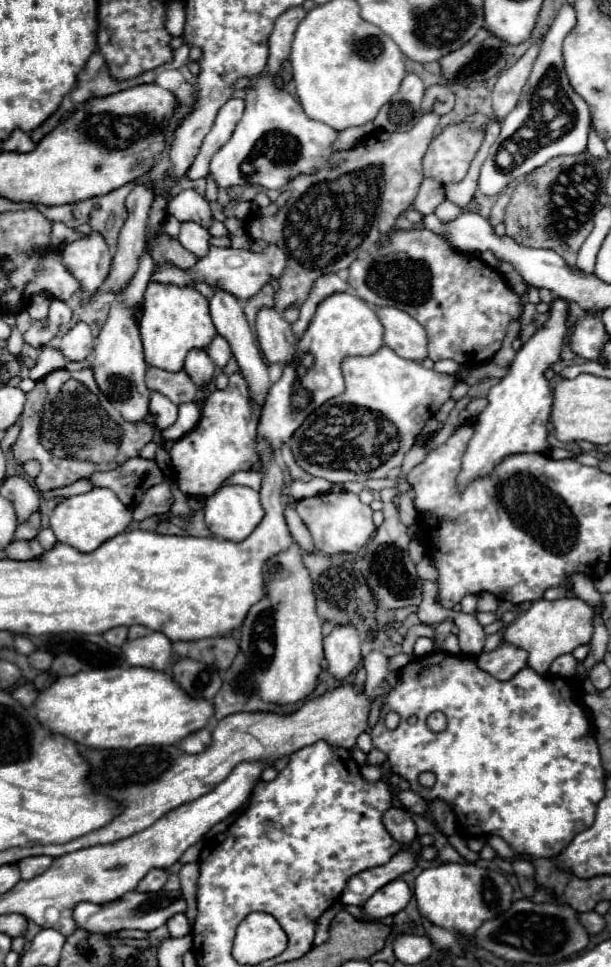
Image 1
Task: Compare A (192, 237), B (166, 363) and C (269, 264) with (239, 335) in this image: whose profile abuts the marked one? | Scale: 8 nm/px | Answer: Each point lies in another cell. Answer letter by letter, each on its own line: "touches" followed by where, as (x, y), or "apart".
A: apart
B: touches (211, 318)
C: touches (229, 293)

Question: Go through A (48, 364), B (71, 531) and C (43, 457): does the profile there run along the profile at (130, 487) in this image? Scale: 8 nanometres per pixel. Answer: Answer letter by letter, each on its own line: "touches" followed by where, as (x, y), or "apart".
A: apart
B: touches (115, 494)
C: touches (114, 468)

